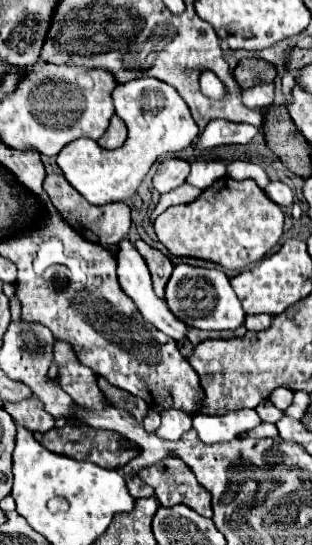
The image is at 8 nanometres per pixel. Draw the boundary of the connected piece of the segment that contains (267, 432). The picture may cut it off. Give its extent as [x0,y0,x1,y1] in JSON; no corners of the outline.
[247,422,279,438]

